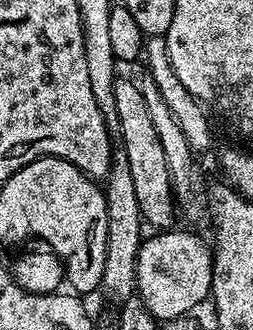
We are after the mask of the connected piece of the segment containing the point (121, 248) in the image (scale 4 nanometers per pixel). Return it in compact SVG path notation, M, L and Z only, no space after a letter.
M122 146L112 147L111 168L105 177L107 197L107 241L105 242L105 270L101 292L104 292L115 306L122 306L128 298L136 295L135 267L139 245L145 239L145 221L137 206L137 193L133 191L133 174L129 174L129 158L125 158Z

